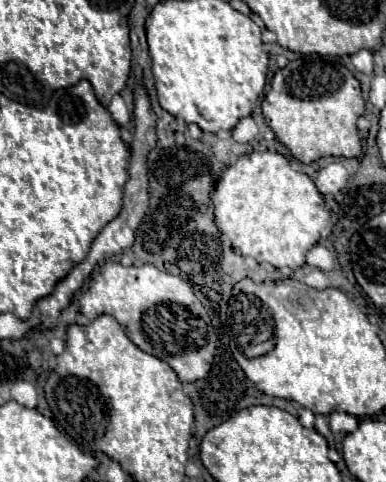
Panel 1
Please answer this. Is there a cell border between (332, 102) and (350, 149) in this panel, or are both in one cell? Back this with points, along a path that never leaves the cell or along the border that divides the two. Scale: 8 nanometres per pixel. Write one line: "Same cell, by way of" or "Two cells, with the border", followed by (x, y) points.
Same cell, by way of (351, 130)

